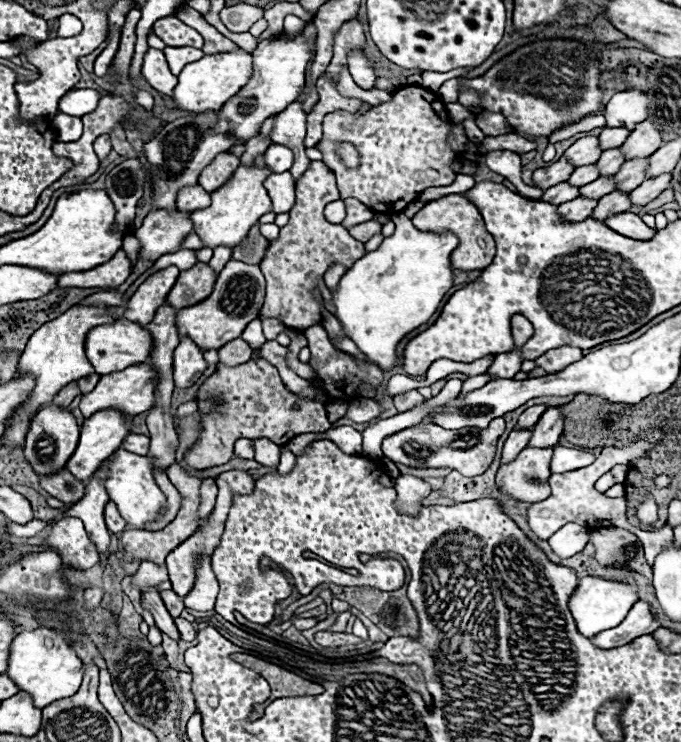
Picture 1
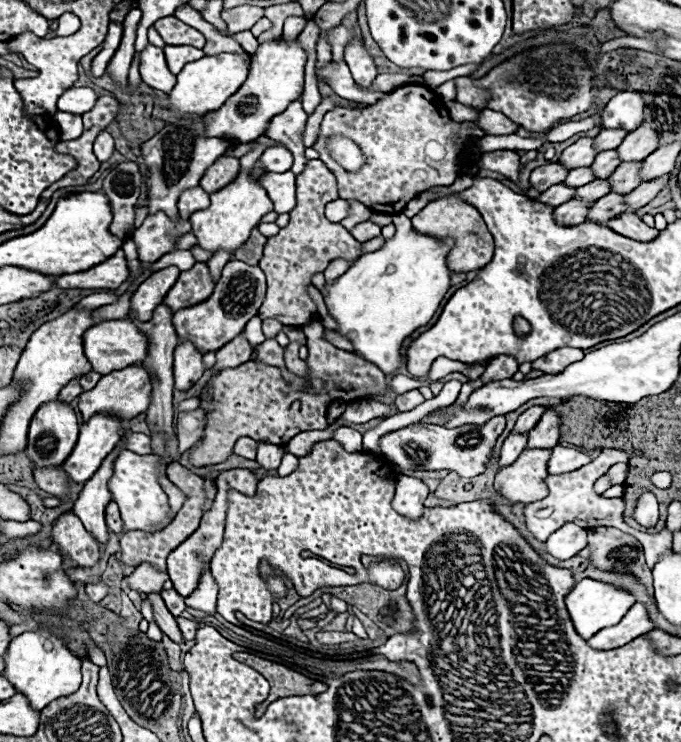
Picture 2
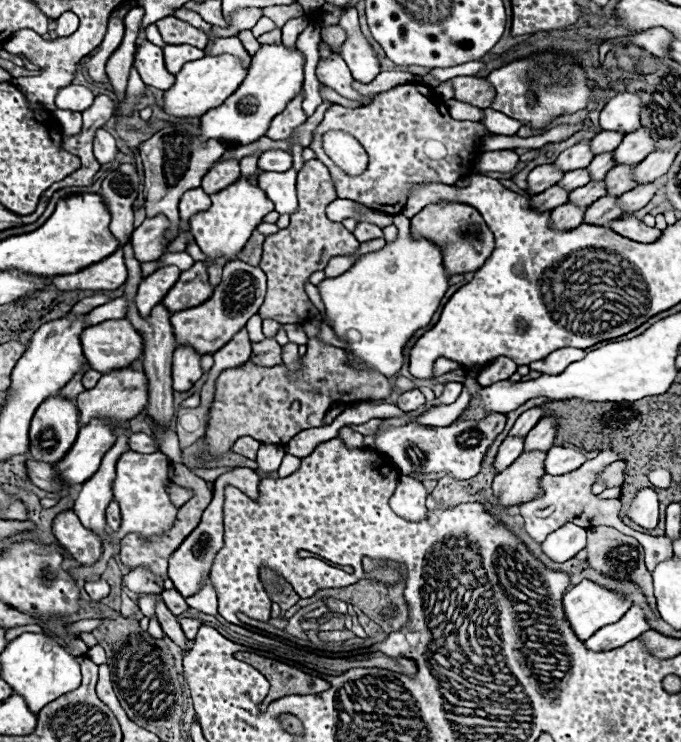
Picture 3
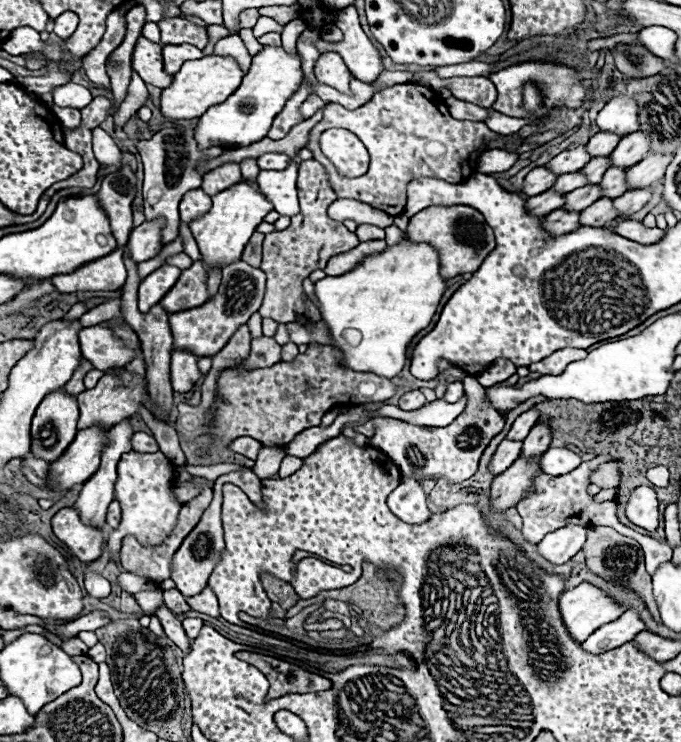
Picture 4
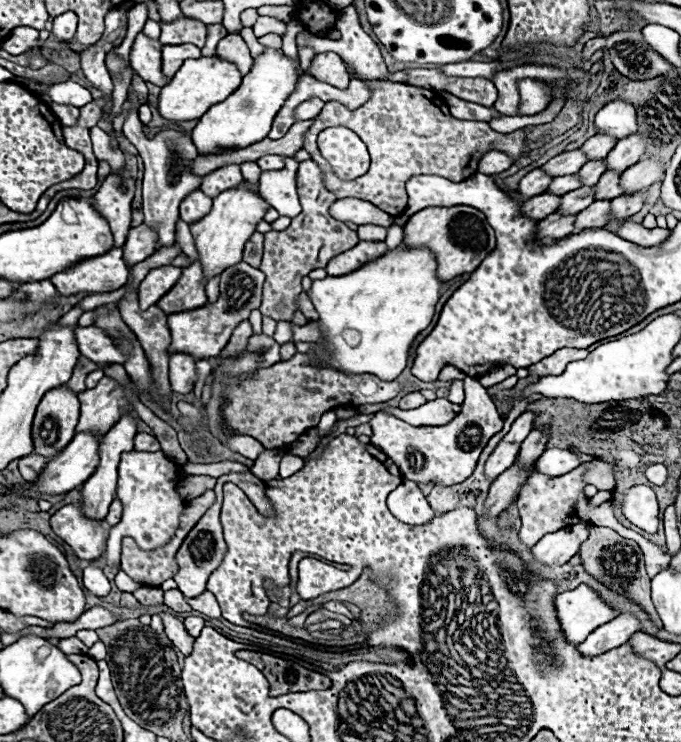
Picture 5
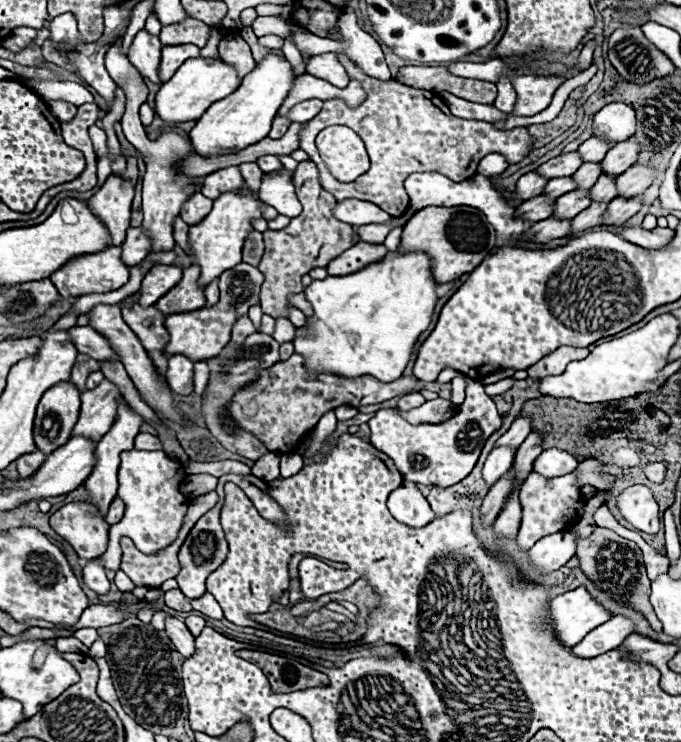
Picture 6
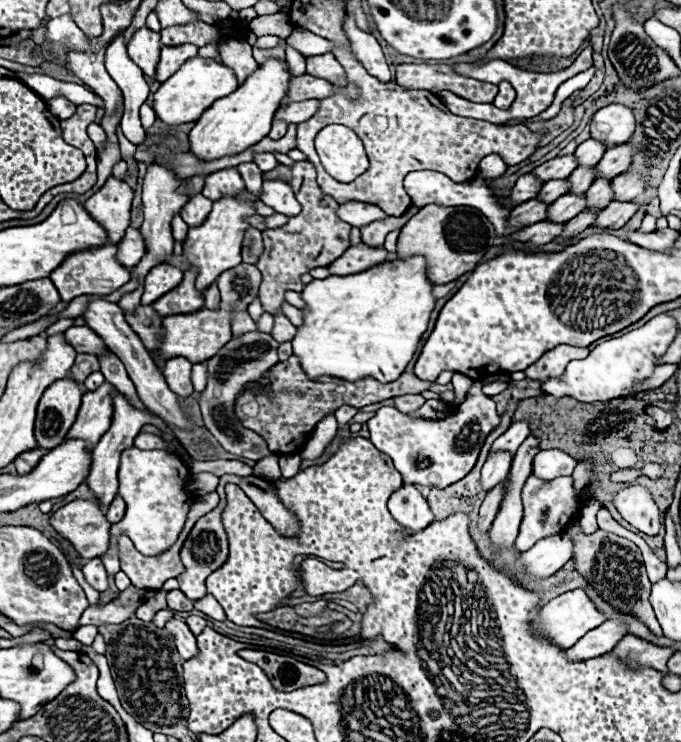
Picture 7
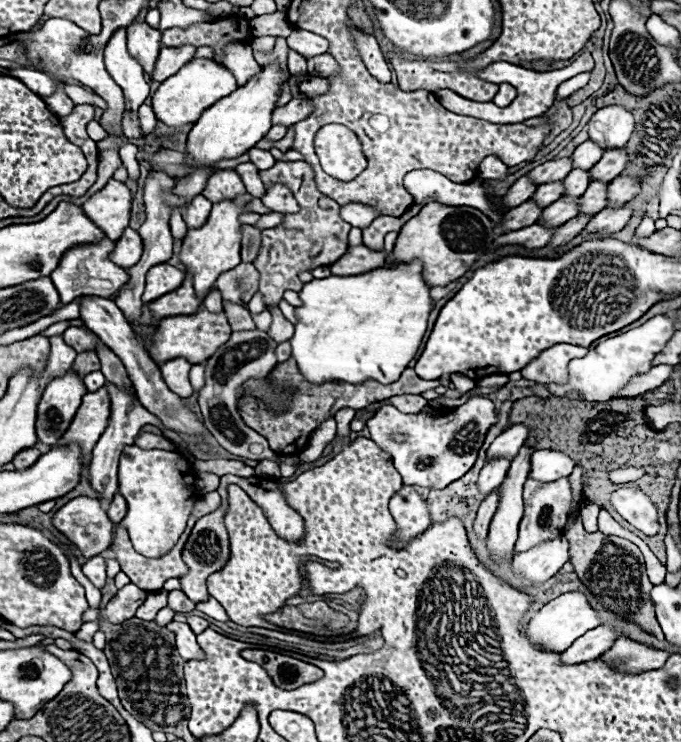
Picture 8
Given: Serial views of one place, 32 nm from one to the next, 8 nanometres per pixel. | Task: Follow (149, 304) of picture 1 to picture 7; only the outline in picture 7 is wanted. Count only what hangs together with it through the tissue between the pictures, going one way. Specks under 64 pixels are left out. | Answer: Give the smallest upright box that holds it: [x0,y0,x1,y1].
[142,264,184,306]

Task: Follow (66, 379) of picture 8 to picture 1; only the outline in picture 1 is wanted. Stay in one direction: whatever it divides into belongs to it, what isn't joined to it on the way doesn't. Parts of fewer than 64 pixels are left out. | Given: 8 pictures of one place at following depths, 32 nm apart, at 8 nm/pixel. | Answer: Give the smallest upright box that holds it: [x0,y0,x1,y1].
[24,404,80,474]

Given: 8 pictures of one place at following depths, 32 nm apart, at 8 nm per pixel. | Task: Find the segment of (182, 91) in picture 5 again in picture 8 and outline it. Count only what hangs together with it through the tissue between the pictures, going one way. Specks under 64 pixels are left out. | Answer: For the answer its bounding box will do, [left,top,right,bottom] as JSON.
[152,58,238,128]

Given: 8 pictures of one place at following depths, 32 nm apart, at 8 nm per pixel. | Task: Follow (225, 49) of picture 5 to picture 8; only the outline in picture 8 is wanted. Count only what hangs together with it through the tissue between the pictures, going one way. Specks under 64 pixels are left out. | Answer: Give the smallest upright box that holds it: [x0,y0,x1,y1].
[224,44,262,86]

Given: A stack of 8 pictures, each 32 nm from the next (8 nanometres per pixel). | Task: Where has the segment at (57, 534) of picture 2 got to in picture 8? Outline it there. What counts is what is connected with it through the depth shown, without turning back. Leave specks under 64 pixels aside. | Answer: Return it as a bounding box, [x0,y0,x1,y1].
[52,496,114,558]

